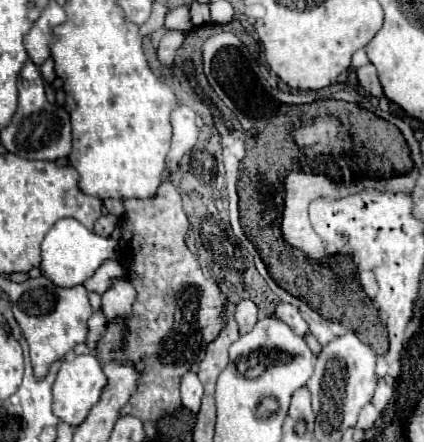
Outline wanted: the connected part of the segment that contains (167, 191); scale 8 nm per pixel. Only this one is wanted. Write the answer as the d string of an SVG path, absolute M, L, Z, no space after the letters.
M163 181L157 193L149 199L125 199L123 205L125 205L125 215L121 221L119 263L125 269L125 277L135 287L137 299L133 303L133 311L129 317L117 317L107 323L105 333L97 341L95 355L101 365L109 361L123 361L129 365L135 365L139 361L145 363L137 389L131 395L131 399L123 405L119 415L133 415L141 421L157 423L165 415L175 415L181 409L179 381L193 363L199 363L205 357L207 345L223 329L225 323L221 321L221 311L227 299L219 291L217 283L203 275L195 255L185 245L189 221L181 207L181 195L177 193L171 181Z

